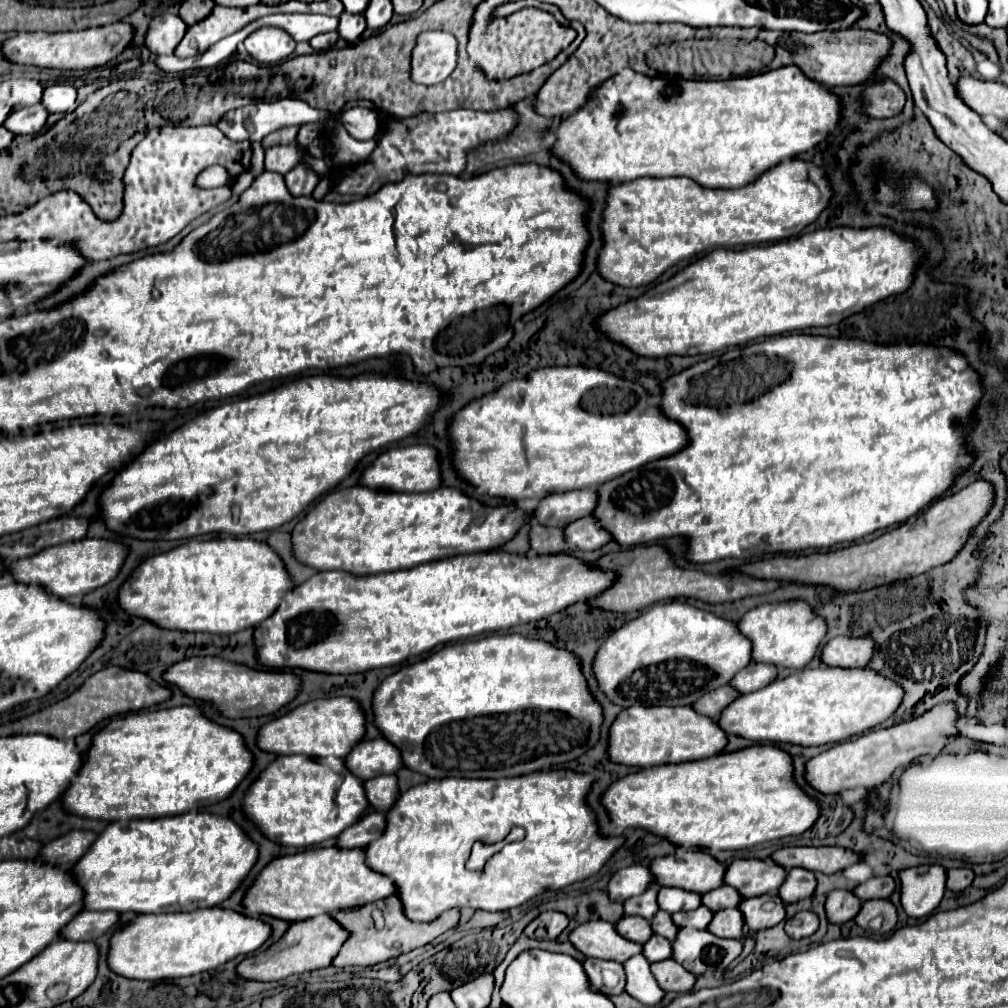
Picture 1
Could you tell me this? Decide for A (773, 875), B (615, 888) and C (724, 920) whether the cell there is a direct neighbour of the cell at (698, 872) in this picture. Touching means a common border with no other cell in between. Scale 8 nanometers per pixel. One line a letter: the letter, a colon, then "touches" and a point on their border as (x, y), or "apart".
A: touches (724, 874)
B: touches (652, 872)
C: apart

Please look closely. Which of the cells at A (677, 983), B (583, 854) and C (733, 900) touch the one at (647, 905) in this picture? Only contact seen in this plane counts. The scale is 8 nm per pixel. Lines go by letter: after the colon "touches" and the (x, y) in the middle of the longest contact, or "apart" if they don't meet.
A: apart
B: apart
C: apart

